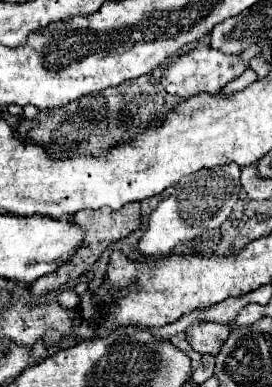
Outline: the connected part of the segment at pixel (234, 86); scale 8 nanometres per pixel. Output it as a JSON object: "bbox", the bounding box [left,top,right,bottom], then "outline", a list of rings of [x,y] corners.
{"bbox":[220,68,256,96],"outline":[[[248,68],[244,74],[224,86],[220,91],[220,95],[231,96],[236,92],[240,92],[240,90],[244,90],[246,86],[250,86],[254,80],[256,80],[256,74],[252,72],[252,68]]]}

